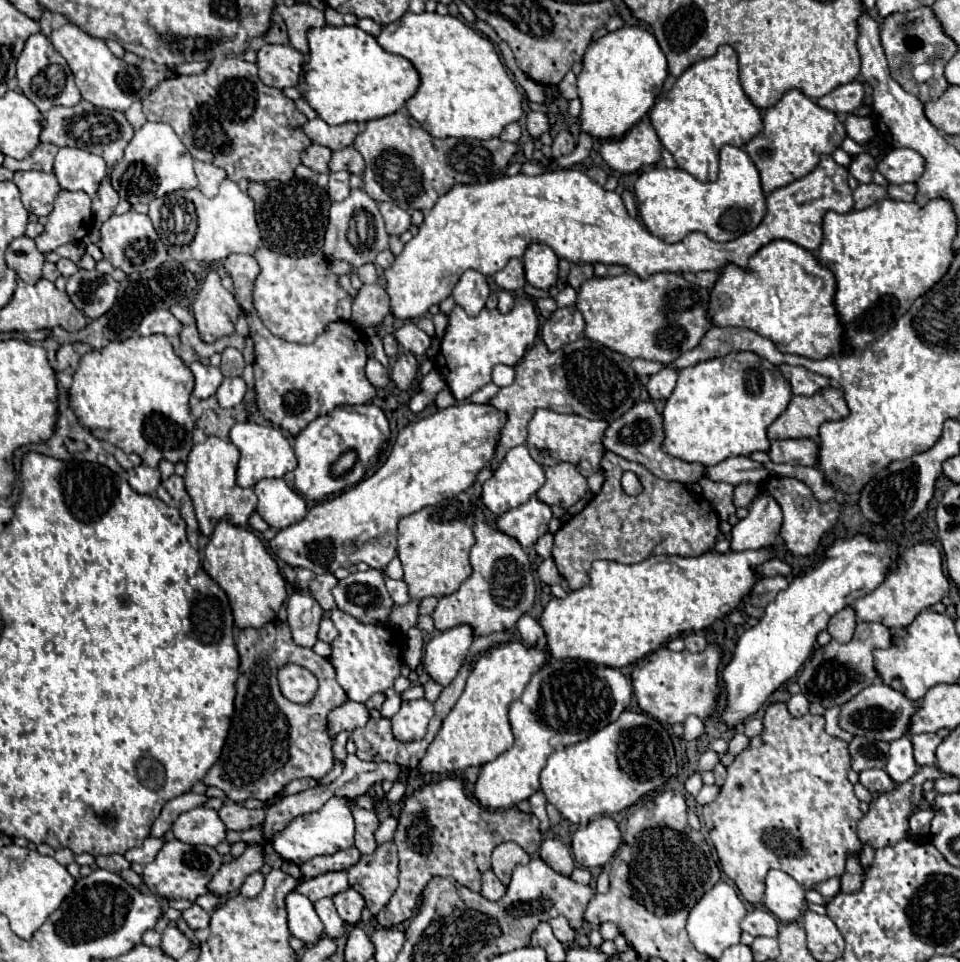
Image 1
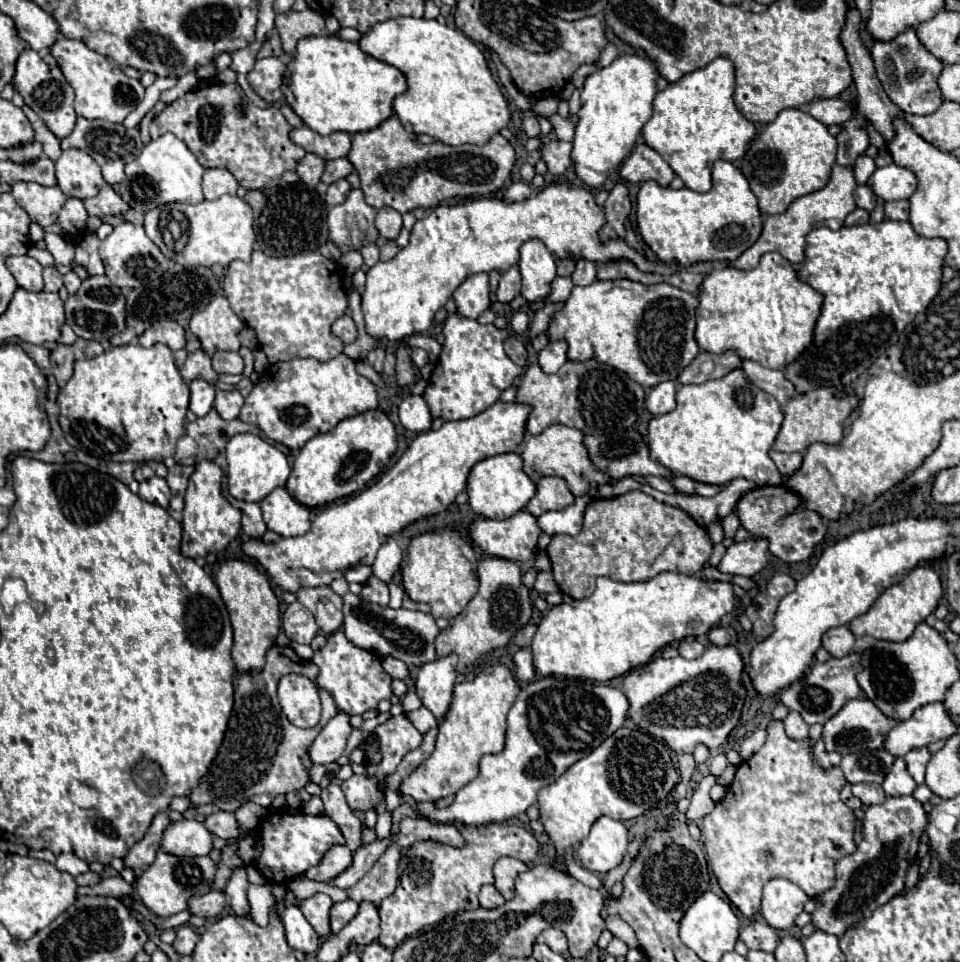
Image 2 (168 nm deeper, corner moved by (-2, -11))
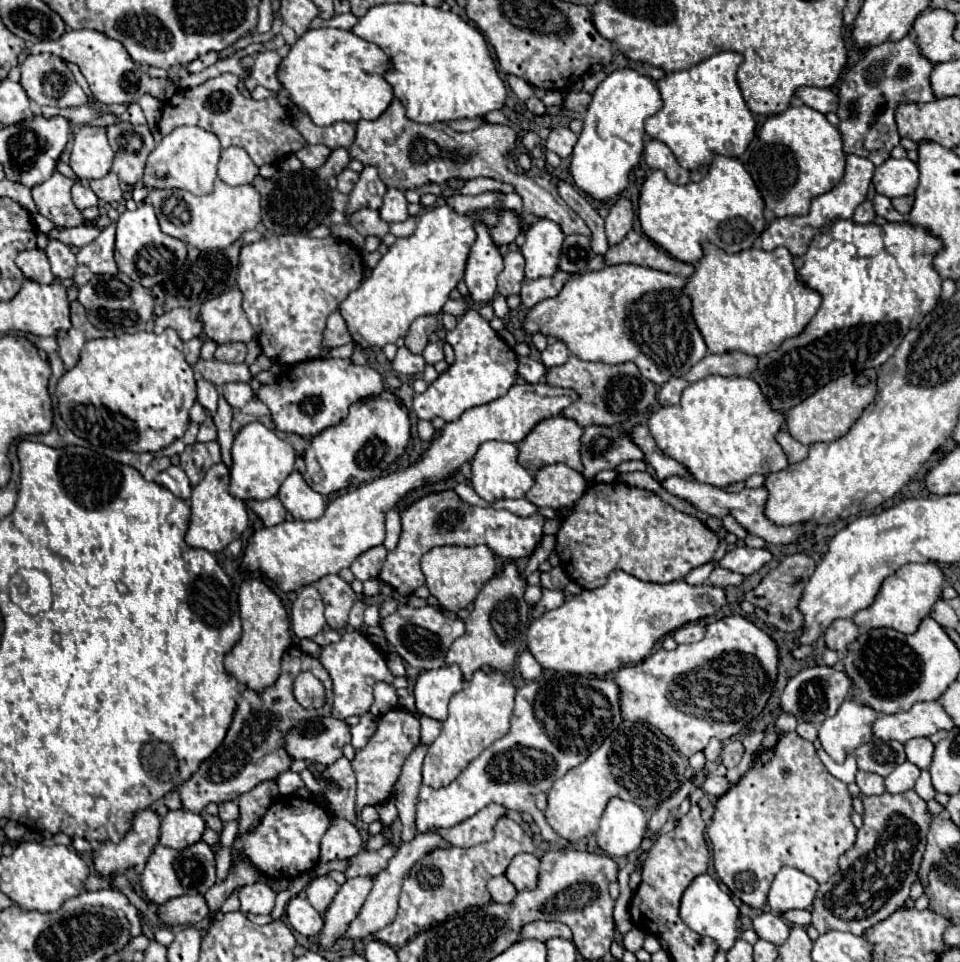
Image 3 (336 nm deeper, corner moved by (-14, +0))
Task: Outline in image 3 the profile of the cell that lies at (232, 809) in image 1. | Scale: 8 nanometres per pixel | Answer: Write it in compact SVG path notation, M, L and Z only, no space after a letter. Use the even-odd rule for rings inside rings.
M220 802L218 808L220 808L218 816L220 816L222 822L232 822L232 820L238 820L238 818L240 818L240 814L238 814L238 804L236 804L236 802Z

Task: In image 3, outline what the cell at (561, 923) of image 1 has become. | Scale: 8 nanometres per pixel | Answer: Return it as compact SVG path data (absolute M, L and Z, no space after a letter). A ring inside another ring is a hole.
M542 920L526 924L524 930L522 930L522 938L536 938L536 940L542 940L542 942L546 942L554 936L572 940L572 930L562 922L542 922Z

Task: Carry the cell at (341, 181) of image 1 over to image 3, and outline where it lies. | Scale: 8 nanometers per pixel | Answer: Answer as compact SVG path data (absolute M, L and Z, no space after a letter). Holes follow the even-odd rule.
M346 168L342 174L338 174L338 190L342 194L350 194L356 180L358 180L358 172L352 172L350 168Z

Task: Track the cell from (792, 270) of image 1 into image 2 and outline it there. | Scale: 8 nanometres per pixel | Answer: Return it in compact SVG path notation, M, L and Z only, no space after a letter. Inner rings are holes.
M766 253L760 265L750 271L736 269L732 265L712 269L700 285L700 303L696 309L696 341L708 353L734 351L740 359L758 361L764 367L782 369L812 343L812 331L822 307L822 295L808 283L798 281L796 267L790 265L780 253Z

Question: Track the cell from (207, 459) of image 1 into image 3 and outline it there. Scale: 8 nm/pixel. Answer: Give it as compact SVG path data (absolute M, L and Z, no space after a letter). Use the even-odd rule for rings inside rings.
M220 462L214 464L206 476L200 480L198 486L192 490L192 516L190 516L190 528L186 534L186 544L192 548L204 548L208 552L222 552L232 540L240 538L240 534L248 528L248 510L246 504L232 496L228 490L230 484L230 472Z

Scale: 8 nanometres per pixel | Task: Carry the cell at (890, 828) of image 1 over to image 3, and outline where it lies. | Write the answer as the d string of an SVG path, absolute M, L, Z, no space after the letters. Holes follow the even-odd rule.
M916 790L902 794L884 792L880 796L866 796L862 802L864 826L858 830L858 840L840 856L838 876L834 874L826 884L822 884L814 900L812 926L820 934L842 930L860 936L872 924L888 918L896 908L904 906L910 896L910 886L916 880L924 856L926 834L934 816ZM868 864L876 866L874 874L866 872Z

